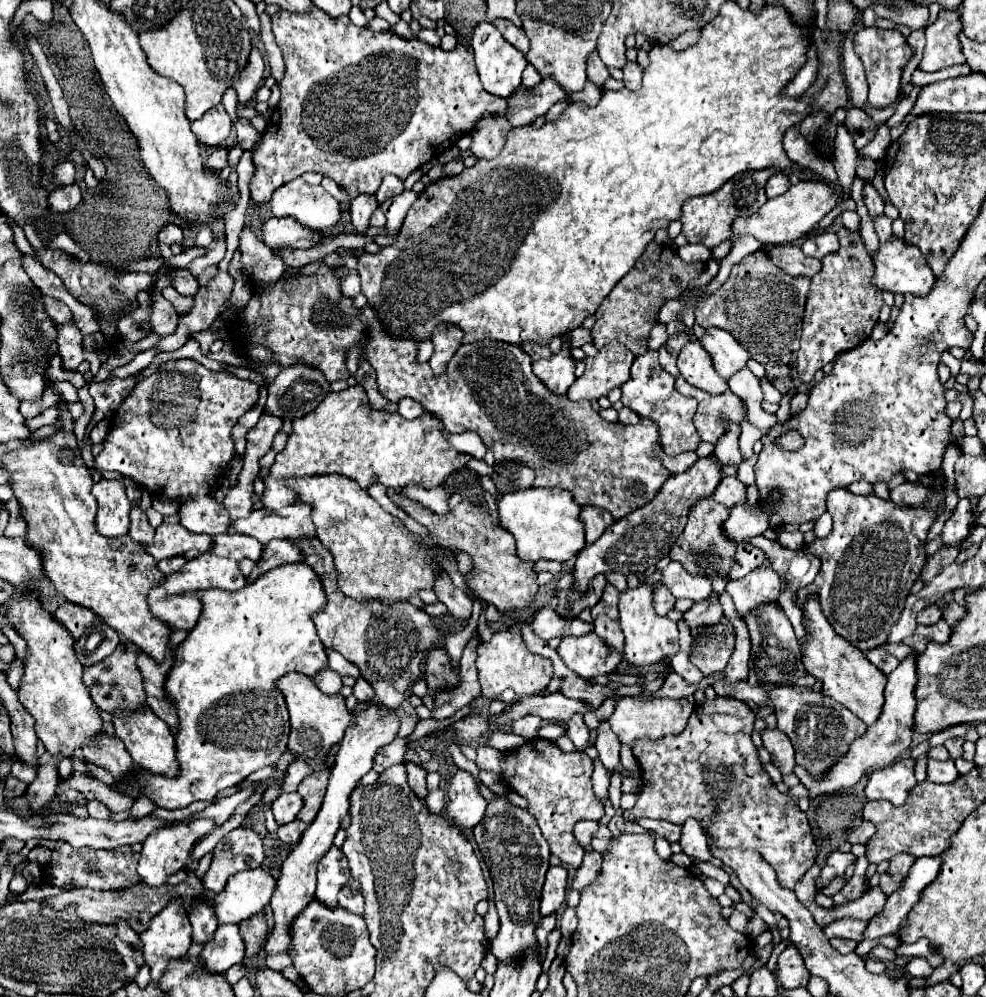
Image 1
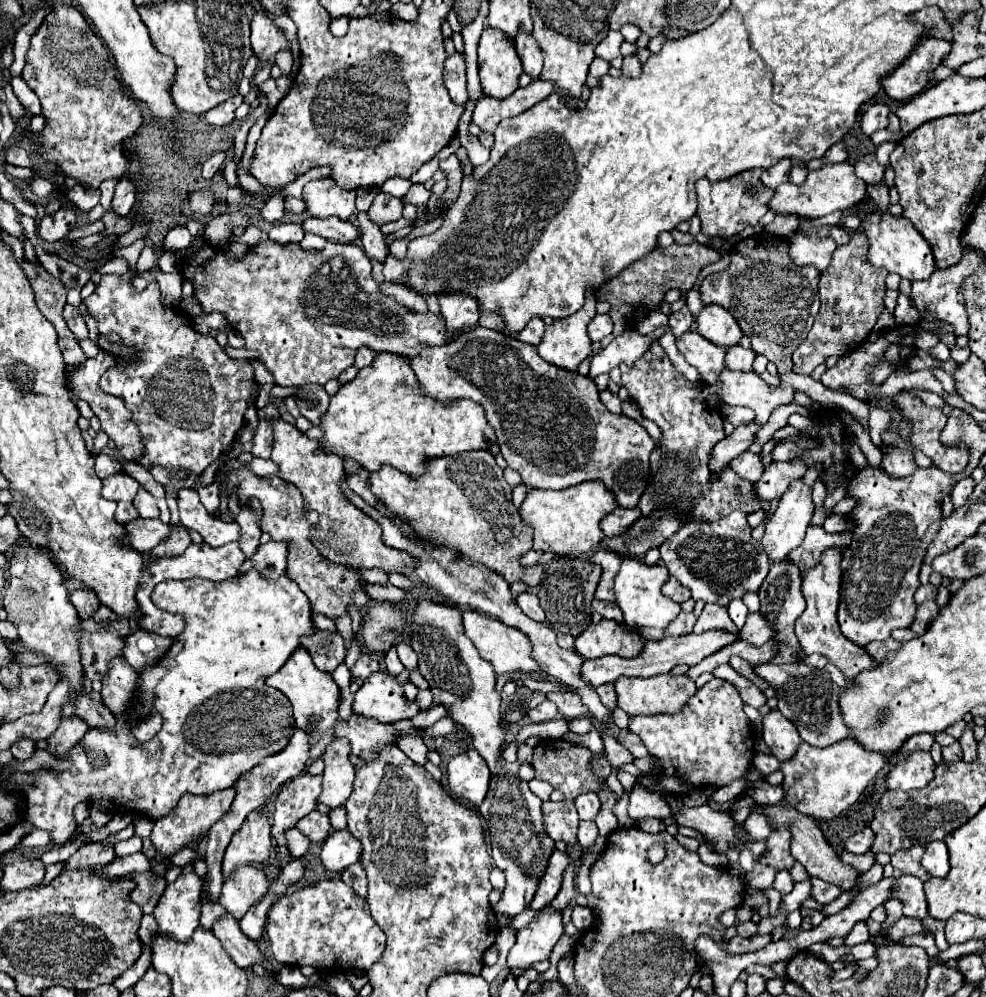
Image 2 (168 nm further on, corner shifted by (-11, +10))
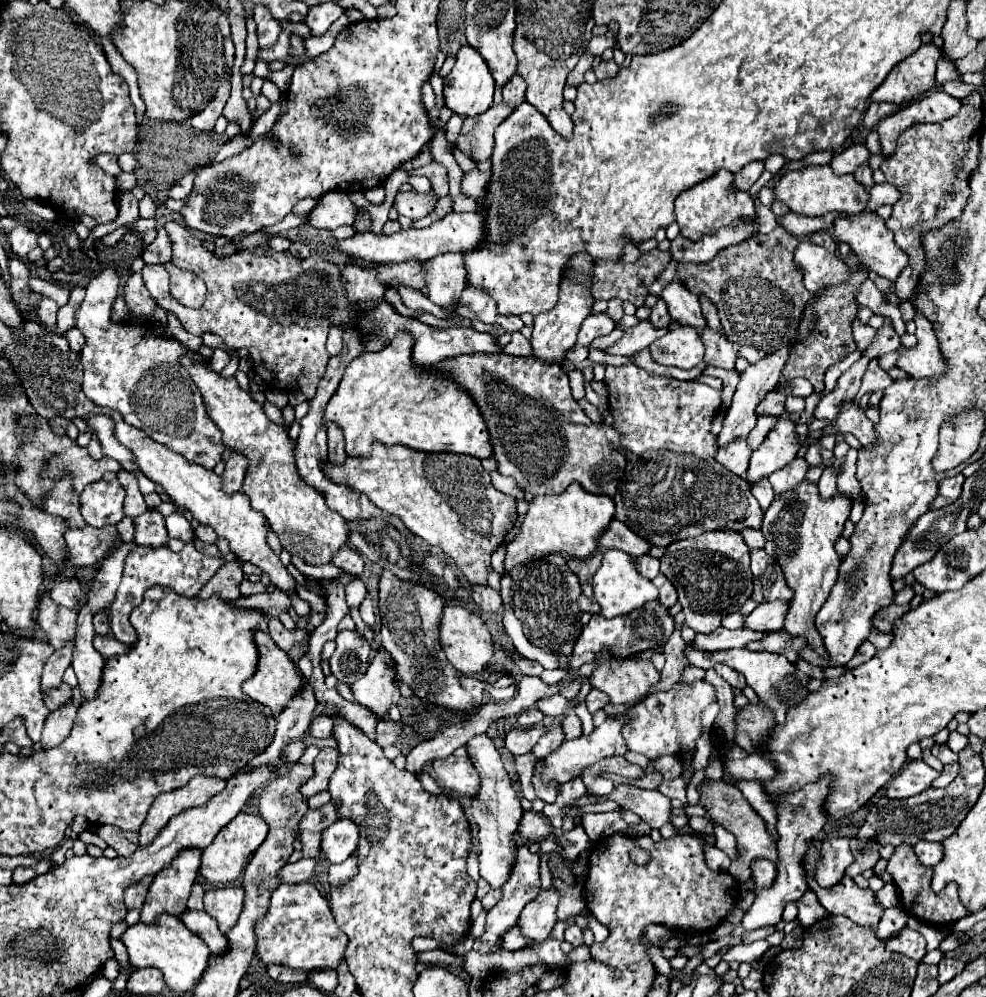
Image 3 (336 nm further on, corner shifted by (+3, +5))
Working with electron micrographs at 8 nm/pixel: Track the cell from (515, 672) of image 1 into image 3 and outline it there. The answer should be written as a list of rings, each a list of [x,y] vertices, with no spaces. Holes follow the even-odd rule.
[[[458,605],[444,607],[442,623],[440,623],[440,639],[442,639],[442,647],[446,651],[448,661],[466,675],[482,675],[486,671],[486,667],[490,665],[492,655],[496,653],[492,635],[486,629],[484,621],[476,613],[464,609],[464,607],[458,607]]]

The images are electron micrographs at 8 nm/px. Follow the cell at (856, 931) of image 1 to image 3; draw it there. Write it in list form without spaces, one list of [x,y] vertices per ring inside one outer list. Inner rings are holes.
[[[908,927],[896,931],[894,935],[886,937],[884,939],[884,945],[890,949],[890,951],[898,951],[914,961],[920,961],[926,953],[926,941],[924,937],[918,933],[918,931],[912,931]]]

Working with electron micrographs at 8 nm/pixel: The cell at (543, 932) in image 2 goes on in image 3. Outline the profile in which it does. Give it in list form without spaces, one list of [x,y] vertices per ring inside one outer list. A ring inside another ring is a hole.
[[[548,889],[540,891],[540,895],[522,909],[518,927],[522,937],[530,939],[530,945],[540,945],[548,939],[550,931],[556,925],[558,901],[560,901],[560,891]]]

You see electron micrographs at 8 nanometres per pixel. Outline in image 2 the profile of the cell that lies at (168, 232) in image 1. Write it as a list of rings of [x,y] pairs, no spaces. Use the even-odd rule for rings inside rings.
[[[176,226],[172,228],[164,240],[162,240],[162,250],[164,252],[176,252],[176,250],[186,250],[192,242],[192,234],[188,232],[186,226]]]

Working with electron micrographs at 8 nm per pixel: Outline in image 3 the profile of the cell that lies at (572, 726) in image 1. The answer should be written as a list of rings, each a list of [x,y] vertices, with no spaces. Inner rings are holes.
[[[554,695],[554,697],[546,697],[546,699],[540,699],[536,703],[536,707],[548,715],[548,717],[560,717],[564,715],[566,707],[568,707],[568,701],[562,697],[562,695]]]

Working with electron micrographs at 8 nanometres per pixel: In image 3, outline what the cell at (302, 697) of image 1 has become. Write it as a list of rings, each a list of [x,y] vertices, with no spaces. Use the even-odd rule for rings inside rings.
[[[258,631],[256,635],[256,645],[258,645],[258,653],[260,653],[260,663],[258,663],[258,671],[254,673],[254,677],[250,677],[246,683],[242,683],[242,691],[252,697],[254,701],[266,705],[272,715],[278,715],[286,709],[286,703],[290,699],[294,699],[294,695],[298,695],[298,691],[302,691],[302,683],[304,677],[300,673],[300,669],[290,663],[290,657],[286,655],[286,651],[282,651],[268,633]]]

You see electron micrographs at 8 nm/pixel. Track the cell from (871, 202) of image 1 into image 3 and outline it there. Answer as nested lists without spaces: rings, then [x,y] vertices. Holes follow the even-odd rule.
[[[856,143],[844,149],[842,153],[834,155],[834,159],[830,161],[830,167],[836,175],[852,175],[862,163],[868,163],[870,157],[872,153],[868,151],[868,147],[864,143]]]

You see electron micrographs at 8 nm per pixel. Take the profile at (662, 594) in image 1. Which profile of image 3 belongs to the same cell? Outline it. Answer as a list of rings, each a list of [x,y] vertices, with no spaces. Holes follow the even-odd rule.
[[[658,575],[656,579],[652,579],[652,583],[660,589],[660,603],[662,603],[664,607],[672,607],[672,605],[678,601],[674,585],[672,585],[664,575]]]

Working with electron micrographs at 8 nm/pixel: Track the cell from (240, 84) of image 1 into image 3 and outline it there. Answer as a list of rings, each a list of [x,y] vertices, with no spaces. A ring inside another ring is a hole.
[[[254,7],[252,19],[256,21],[256,33],[258,33],[260,49],[274,47],[276,39],[278,39],[278,33],[280,33],[278,21],[270,15],[270,11],[266,7]]]

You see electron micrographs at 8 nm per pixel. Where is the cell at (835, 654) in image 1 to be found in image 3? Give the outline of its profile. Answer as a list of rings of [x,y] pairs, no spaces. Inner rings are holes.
[[[802,481],[790,493],[776,497],[776,501],[766,511],[760,527],[762,535],[766,537],[766,553],[780,563],[786,583],[794,593],[786,611],[784,631],[794,637],[804,637],[808,647],[822,657],[826,657],[826,647],[818,635],[814,617],[836,583],[840,555],[834,549],[834,541],[842,535],[848,515],[850,497],[836,493],[832,499],[822,501],[818,497],[818,487],[808,481]]]

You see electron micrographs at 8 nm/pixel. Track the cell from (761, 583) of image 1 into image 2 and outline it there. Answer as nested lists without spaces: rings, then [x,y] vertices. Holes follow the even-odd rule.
[[[802,478],[794,480],[780,498],[778,510],[764,526],[762,546],[770,560],[778,562],[802,544],[812,512],[812,488],[806,486]]]

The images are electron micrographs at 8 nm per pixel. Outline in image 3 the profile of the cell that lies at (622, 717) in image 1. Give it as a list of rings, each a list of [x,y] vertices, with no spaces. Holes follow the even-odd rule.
[[[608,657],[600,663],[600,667],[590,675],[590,685],[604,691],[610,697],[610,705],[626,705],[638,703],[652,693],[652,687],[660,681],[660,673],[654,669],[650,661],[644,659],[614,659]]]

